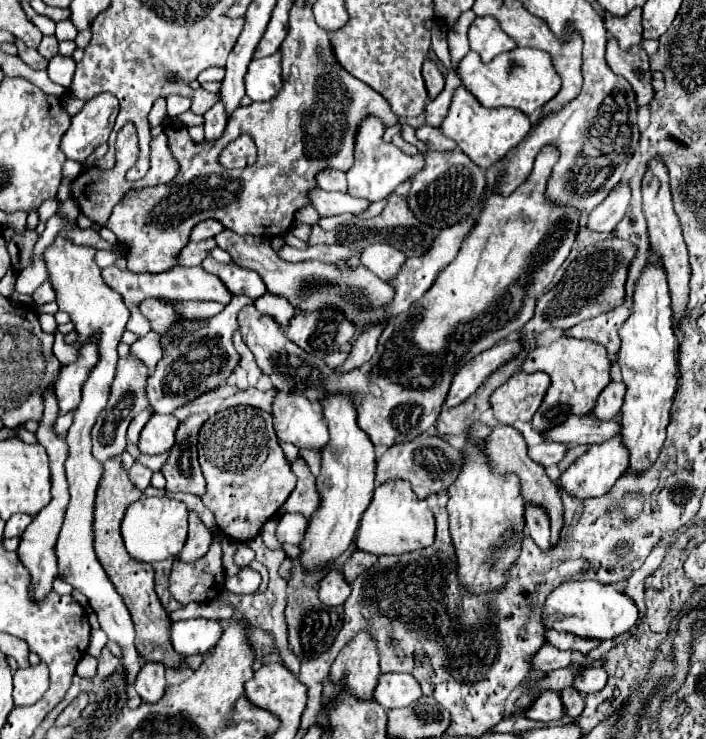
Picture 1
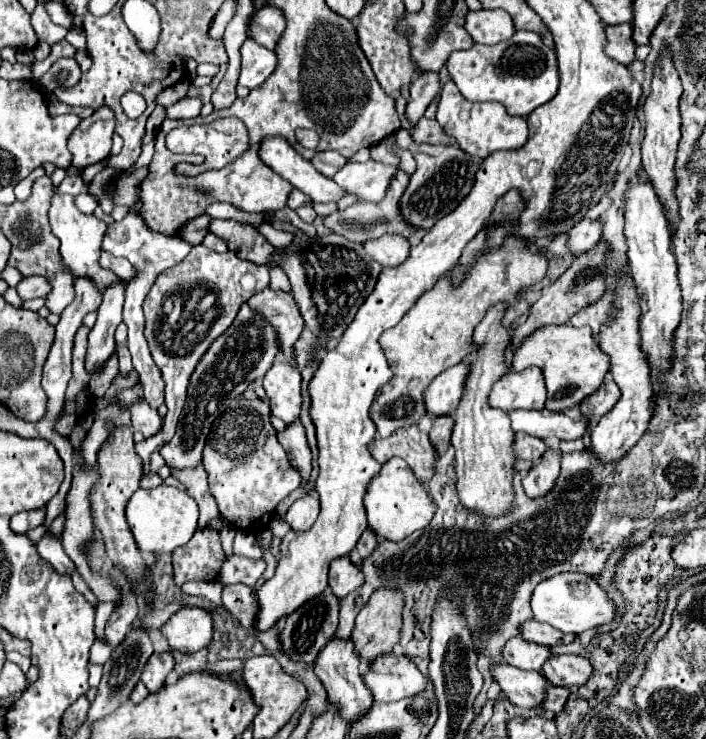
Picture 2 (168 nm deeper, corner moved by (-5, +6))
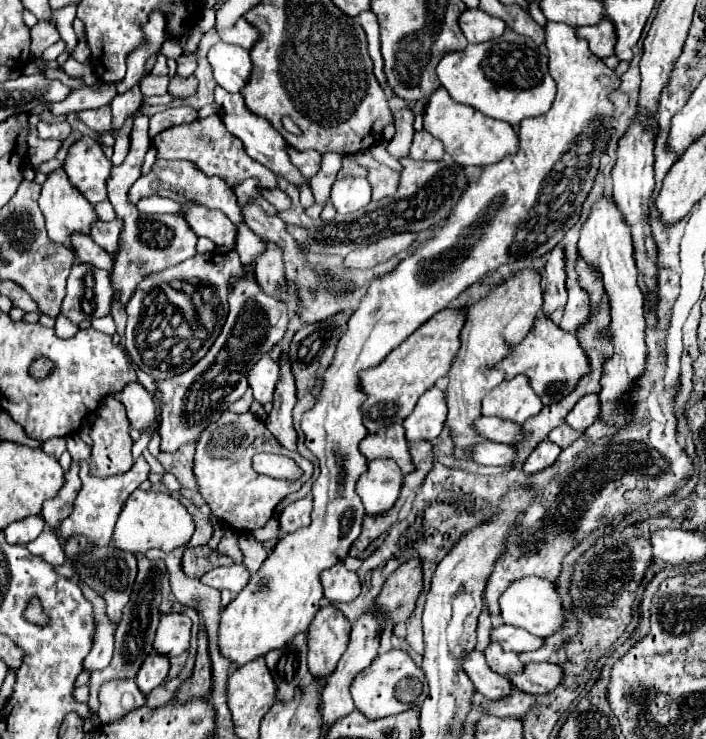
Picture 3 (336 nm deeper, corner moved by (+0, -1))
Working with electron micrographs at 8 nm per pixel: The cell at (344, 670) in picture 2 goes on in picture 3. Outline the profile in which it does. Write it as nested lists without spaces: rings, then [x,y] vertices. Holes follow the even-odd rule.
[[[334,605],[320,607],[308,627],[308,669],[314,677],[328,677],[348,647],[350,621]]]

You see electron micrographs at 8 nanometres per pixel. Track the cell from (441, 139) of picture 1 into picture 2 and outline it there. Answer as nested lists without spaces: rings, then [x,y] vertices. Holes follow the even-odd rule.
[[[419,118],[419,122],[413,126],[411,136],[415,142],[429,142],[429,144],[455,144],[455,138],[445,134],[445,130],[439,126],[437,120]]]

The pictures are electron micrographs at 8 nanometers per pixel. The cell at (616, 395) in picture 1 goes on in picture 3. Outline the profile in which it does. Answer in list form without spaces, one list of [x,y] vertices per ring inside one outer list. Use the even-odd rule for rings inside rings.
[[[584,395],[574,405],[574,409],[568,413],[566,423],[572,429],[584,431],[584,429],[588,429],[588,425],[594,423],[594,419],[598,417],[598,413],[600,413],[600,399],[598,399],[598,395]]]

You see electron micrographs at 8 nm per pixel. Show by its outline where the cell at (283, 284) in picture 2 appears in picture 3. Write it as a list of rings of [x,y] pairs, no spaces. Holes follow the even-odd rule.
[[[236,225],[238,229],[238,239],[236,239],[236,251],[240,255],[240,261],[256,261],[256,257],[264,251],[264,243],[260,241],[258,235],[254,235],[246,225]]]

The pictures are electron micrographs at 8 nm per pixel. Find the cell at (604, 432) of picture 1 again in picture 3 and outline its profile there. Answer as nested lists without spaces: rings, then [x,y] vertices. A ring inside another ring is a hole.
[[[478,417],[474,427],[484,439],[506,443],[506,445],[516,441],[516,429],[520,429],[520,425],[508,425],[506,421],[500,421],[498,417]]]

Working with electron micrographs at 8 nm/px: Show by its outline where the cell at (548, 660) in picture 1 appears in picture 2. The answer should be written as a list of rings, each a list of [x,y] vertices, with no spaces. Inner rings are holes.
[[[515,636],[503,646],[503,656],[505,656],[505,662],[509,662],[515,668],[541,670],[545,660],[549,660],[553,654],[549,646],[533,644],[523,640],[521,636]]]

